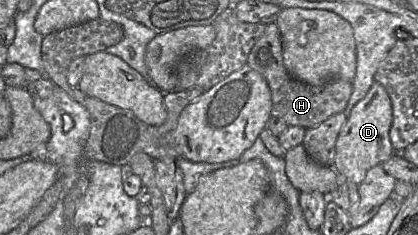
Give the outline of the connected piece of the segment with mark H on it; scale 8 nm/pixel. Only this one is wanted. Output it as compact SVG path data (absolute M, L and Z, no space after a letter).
M270 23L251 49L247 63L266 80L272 95L271 116L282 118L288 126L305 129L316 127L330 116L345 110L352 94L352 82L334 78L321 86L301 82L287 72L283 62L281 34L276 23Z

